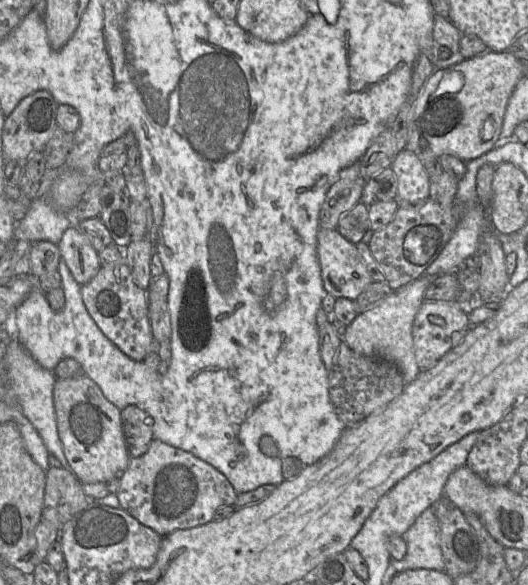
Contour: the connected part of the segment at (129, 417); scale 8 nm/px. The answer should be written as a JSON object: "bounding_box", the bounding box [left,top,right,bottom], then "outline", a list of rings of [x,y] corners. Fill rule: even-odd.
{"bounding_box":[120,405,154,457],"outline":[[[128,405],[120,413],[129,455],[139,457],[148,450],[154,439],[153,420],[147,412],[136,405]]]}

